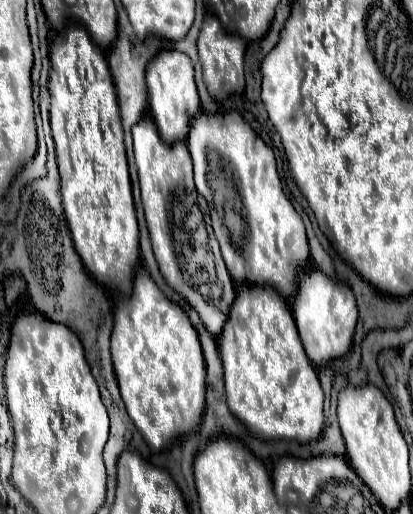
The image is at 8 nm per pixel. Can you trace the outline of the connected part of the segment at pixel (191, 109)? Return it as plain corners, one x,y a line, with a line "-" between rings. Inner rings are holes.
169,49
161,51
147,65
147,89
149,89
149,109
159,135
163,135
165,143
183,141
189,131
189,121
199,111
199,95
193,79
193,65
189,57
181,51

